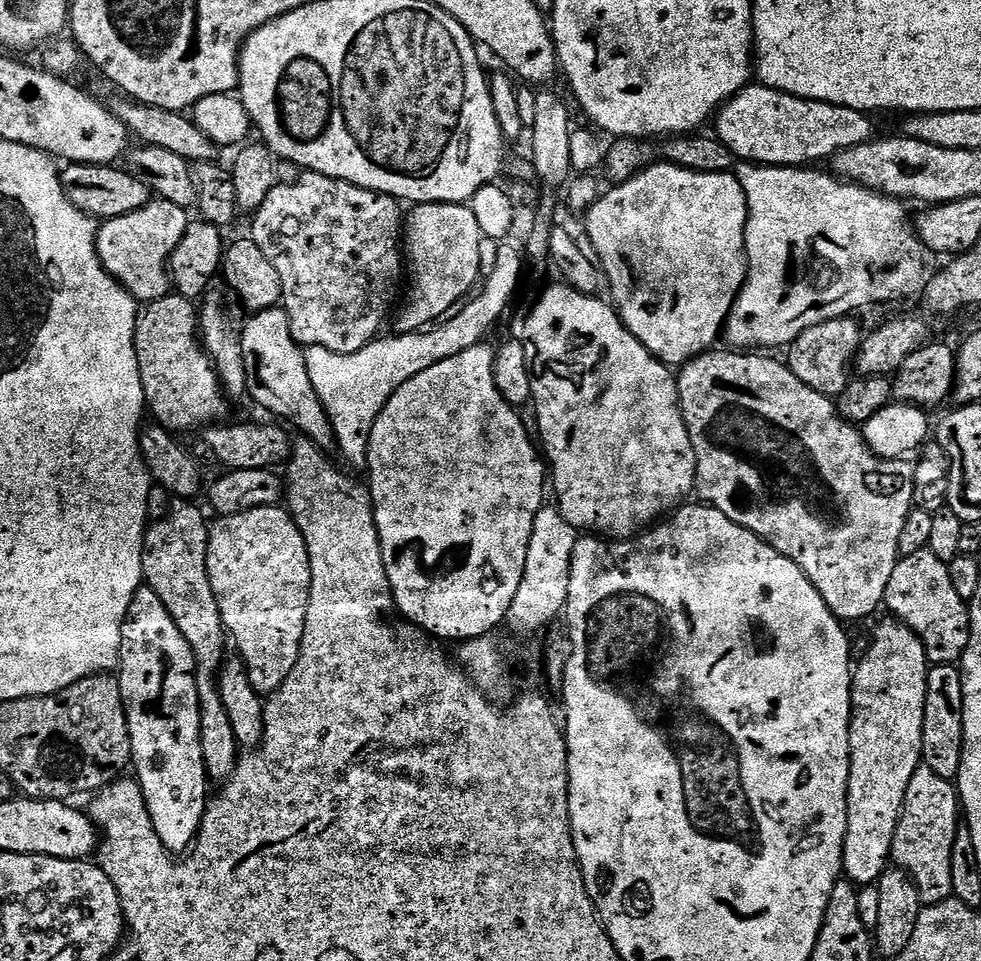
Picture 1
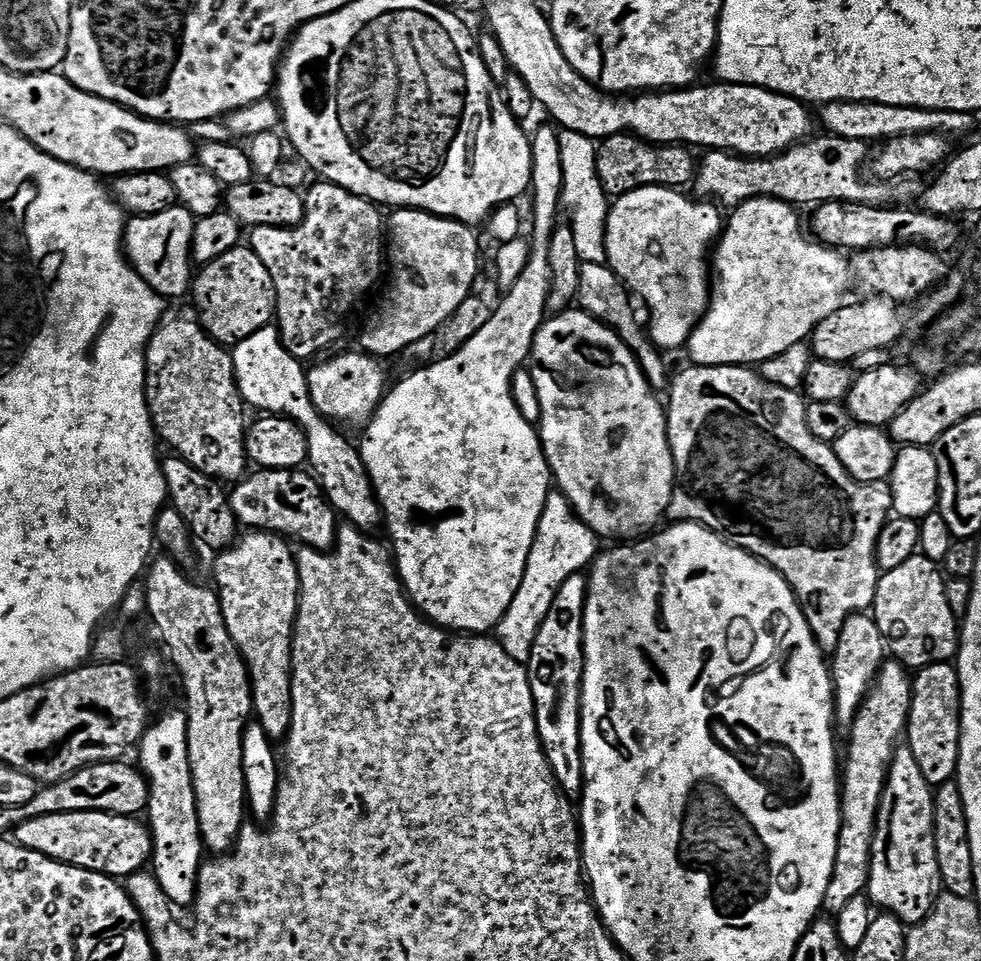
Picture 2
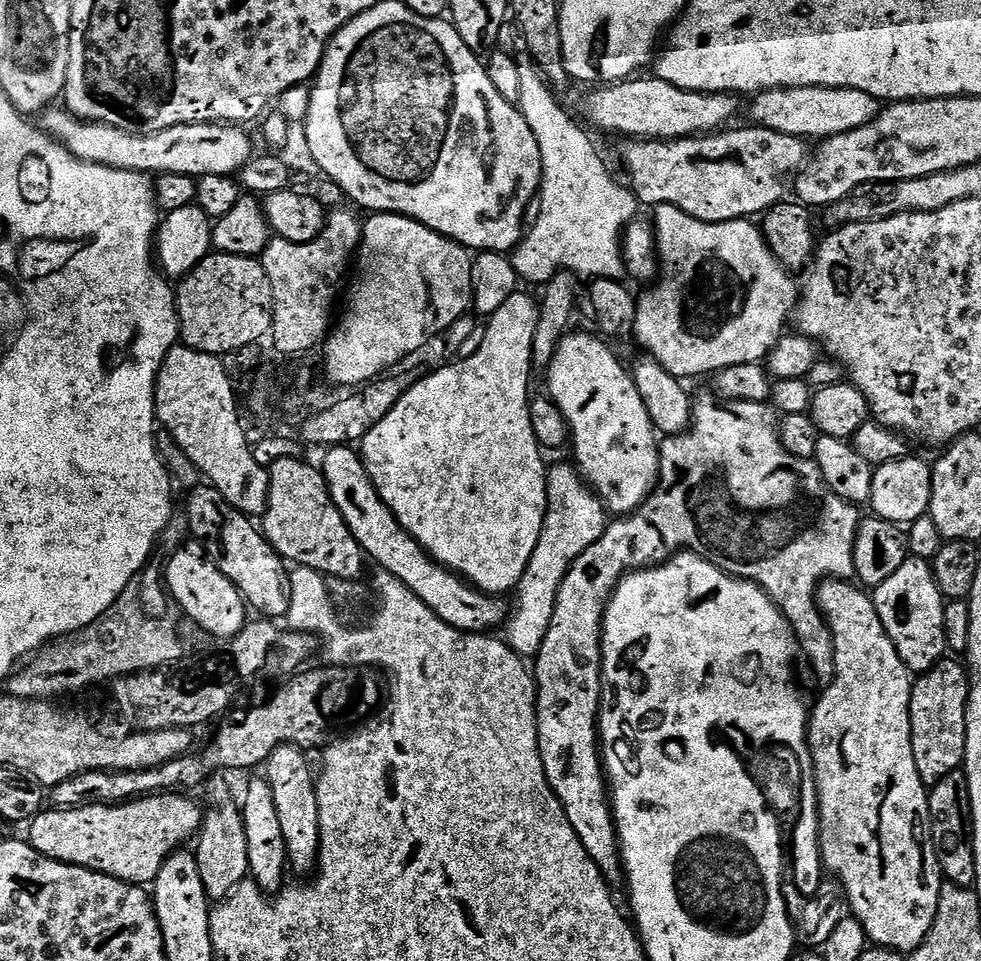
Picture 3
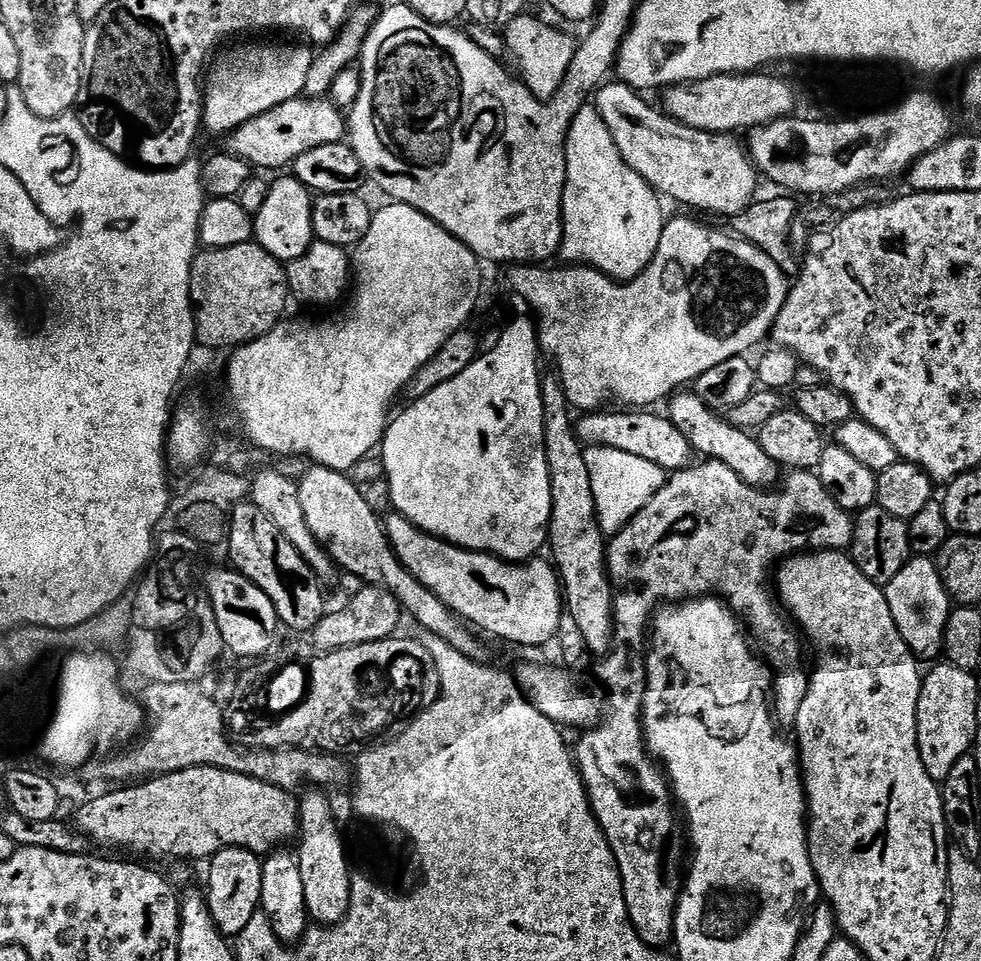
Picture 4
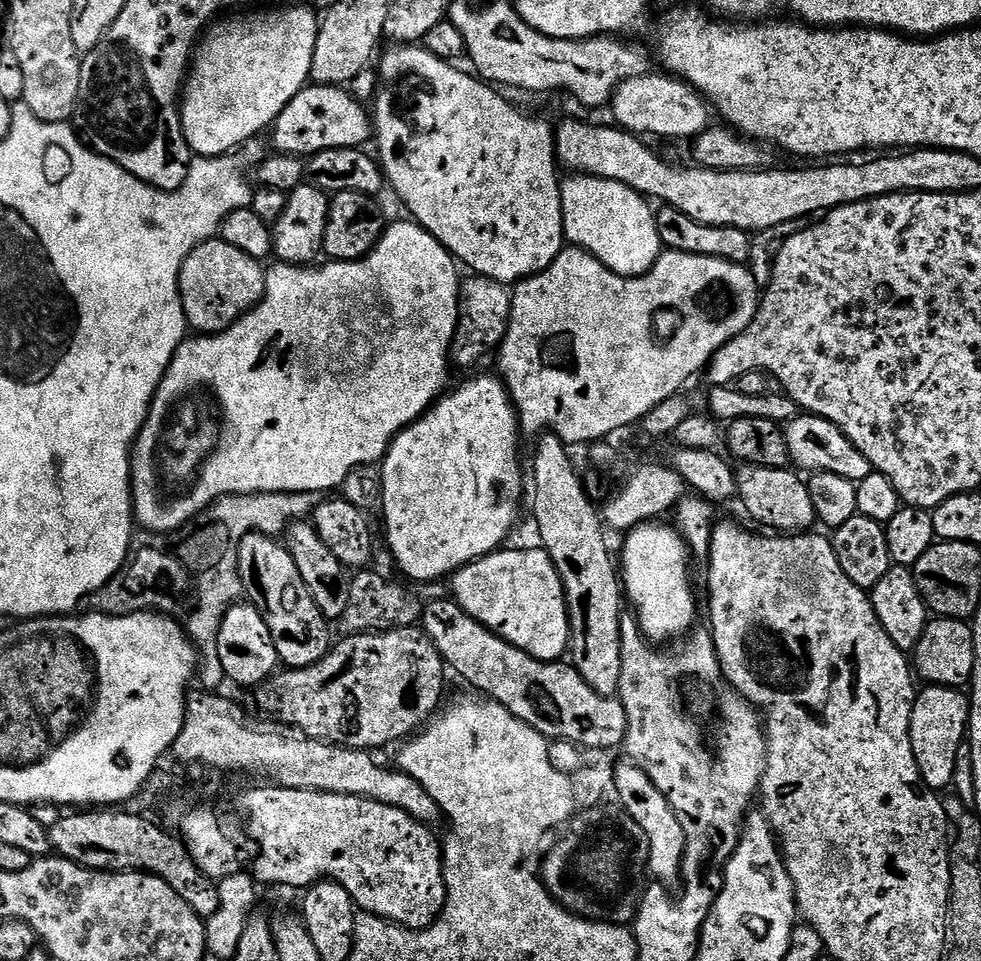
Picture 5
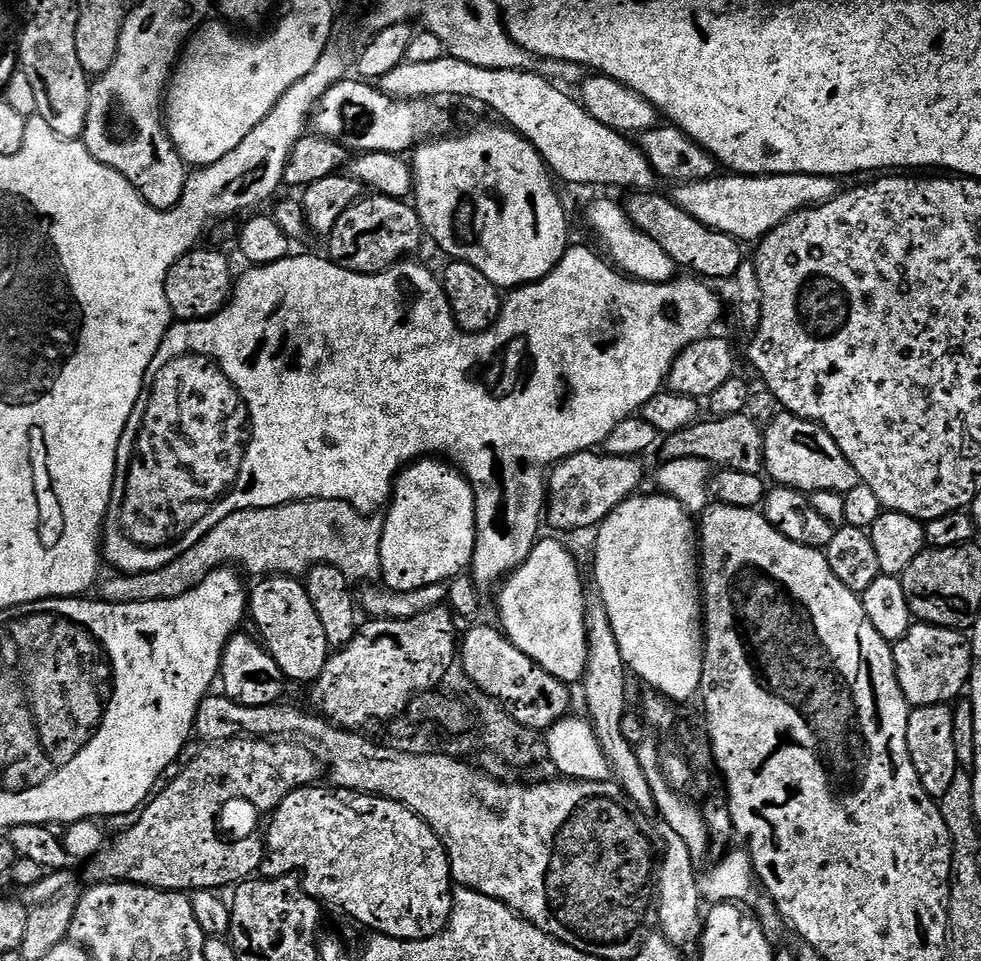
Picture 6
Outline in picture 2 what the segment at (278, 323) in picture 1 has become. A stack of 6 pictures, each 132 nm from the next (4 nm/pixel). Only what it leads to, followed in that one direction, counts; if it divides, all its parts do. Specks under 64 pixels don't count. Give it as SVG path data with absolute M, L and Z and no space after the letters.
M279 327L259 328L254 334L250 334L250 338L235 345L231 353L236 385L245 405L249 409L261 408L259 411L264 414L293 420L298 427L304 429L308 443L307 463L310 468L312 464L311 471L320 481L329 504L343 519L344 516L348 519L345 521L351 527L369 534L375 533L379 524L381 527L382 513L376 491L372 488L372 480L368 477L364 460L360 456L360 449L355 443L351 444L340 433L343 431L314 406L308 389L305 365L288 353L280 340Z

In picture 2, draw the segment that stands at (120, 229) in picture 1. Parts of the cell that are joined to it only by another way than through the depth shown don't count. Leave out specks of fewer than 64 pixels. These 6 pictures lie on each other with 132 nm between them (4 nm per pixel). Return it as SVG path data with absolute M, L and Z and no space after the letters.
M177 206L162 210L162 214L153 216L132 216L124 229L124 247L132 269L149 284L159 296L184 296L188 292L188 283L194 280L192 268L192 239L197 217L189 208Z

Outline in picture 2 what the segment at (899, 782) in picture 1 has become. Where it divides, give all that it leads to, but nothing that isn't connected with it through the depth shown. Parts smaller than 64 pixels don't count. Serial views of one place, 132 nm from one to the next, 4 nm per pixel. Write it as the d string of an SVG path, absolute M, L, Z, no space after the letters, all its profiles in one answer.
M899 662L885 663L870 695L850 725L852 737L848 740L848 757L845 760L843 757L842 760L838 854L834 858L834 874L830 874L830 886L826 886L824 895L825 913L837 914L849 905L852 898L865 895L882 794L892 759L908 726L911 705L912 680L909 669Z

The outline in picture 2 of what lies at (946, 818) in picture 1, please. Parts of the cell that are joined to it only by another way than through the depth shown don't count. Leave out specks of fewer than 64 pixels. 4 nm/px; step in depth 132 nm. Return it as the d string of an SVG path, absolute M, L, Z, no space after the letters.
M906 746L897 747L876 819L866 895L877 909L880 907L908 926L919 924L932 913L941 887L938 854L934 850L935 813L933 785L922 778L912 751Z

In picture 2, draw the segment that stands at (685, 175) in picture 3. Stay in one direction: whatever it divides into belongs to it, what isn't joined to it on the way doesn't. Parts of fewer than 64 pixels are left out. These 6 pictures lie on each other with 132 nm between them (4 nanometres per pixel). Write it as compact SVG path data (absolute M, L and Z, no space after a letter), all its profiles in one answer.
M831 134L818 136L805 140L803 144L795 144L779 156L749 158L730 152L709 151L705 155L708 157L699 161L696 170L695 195L709 202L719 202L725 209L728 207L728 210L735 209L737 204L745 204L747 200L755 200L758 196L768 196L772 200L781 200L793 206L815 206L831 200L888 206L896 202L892 200L919 197L922 184L916 178L908 178L903 182L864 180L860 167L863 164L865 167L870 156L869 145L865 141L847 140Z

